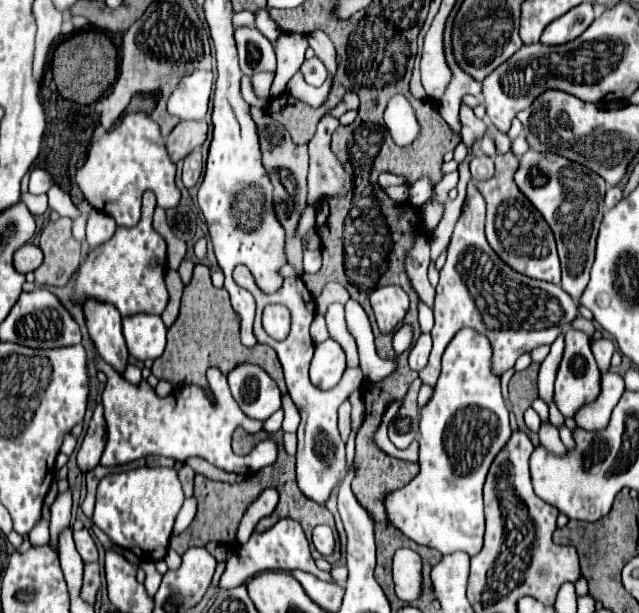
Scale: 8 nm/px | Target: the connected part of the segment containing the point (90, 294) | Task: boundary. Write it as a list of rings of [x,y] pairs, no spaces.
[[[146,192],[142,198],[142,218],[134,228],[118,226],[114,236],[90,248],[86,260],[80,264],[74,282],[74,304],[84,304],[86,300],[98,300],[112,304],[122,318],[134,314],[162,314],[168,304],[168,290],[164,284],[164,238],[152,228],[152,214],[156,208],[156,196]]]

